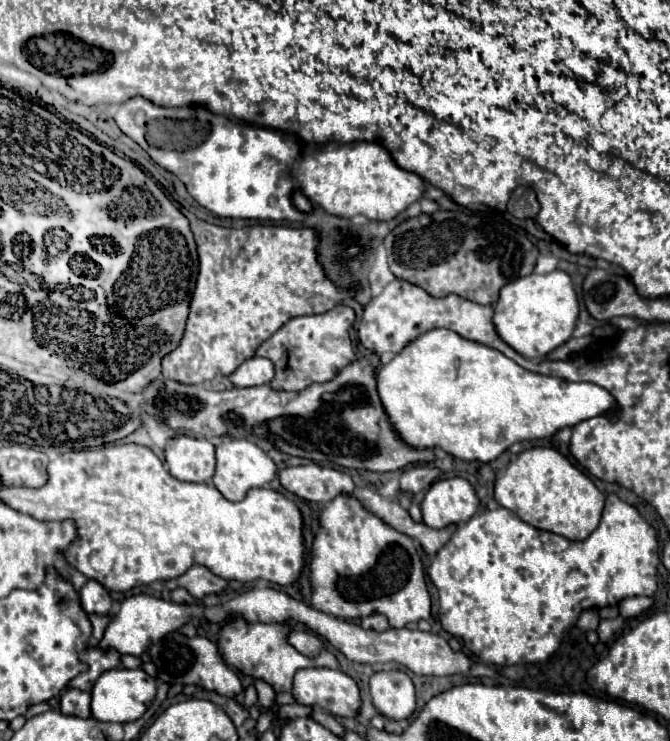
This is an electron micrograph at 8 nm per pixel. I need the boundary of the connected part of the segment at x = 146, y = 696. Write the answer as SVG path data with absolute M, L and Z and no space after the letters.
M115 668L115 670L103 672L91 690L91 694L93 694L91 714L99 722L121 722L121 724L133 722L145 714L147 704L153 700L155 692L157 692L155 680L149 674L145 674L145 670L141 670L141 668L137 668L137 670Z

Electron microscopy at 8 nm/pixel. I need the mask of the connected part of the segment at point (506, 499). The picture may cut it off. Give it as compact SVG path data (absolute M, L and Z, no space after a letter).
M531 448L509 462L503 476L495 482L495 500L499 506L515 512L537 530L553 532L569 540L585 540L599 524L605 496L589 476L575 468L553 448Z

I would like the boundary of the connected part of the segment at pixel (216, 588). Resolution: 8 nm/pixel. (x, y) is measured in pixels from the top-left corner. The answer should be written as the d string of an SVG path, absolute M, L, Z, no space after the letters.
M191 566L183 576L169 580L167 588L169 590L185 588L191 596L195 596L197 600L203 600L203 596L207 596L207 594L223 592L227 588L227 580L215 576L205 566Z

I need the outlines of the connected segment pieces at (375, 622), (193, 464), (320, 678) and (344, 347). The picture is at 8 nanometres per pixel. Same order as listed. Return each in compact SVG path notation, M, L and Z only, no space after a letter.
M371 614L371 616L363 618L363 620L361 620L361 626L363 626L365 630L377 630L377 632L391 628L389 622L387 622L387 618L385 618L383 614Z
M171 438L165 460L169 472L183 482L211 482L215 474L215 446L205 438Z
M305 668L293 678L293 698L301 706L321 706L335 716L353 718L361 706L359 688L341 670Z
M335 306L333 310L319 316L299 316L295 320L289 320L257 350L257 356L265 356L275 364L275 378L271 386L275 390L297 392L309 386L311 382L331 380L345 364L355 360L349 332L347 332L353 322L355 322L355 314L347 306Z

